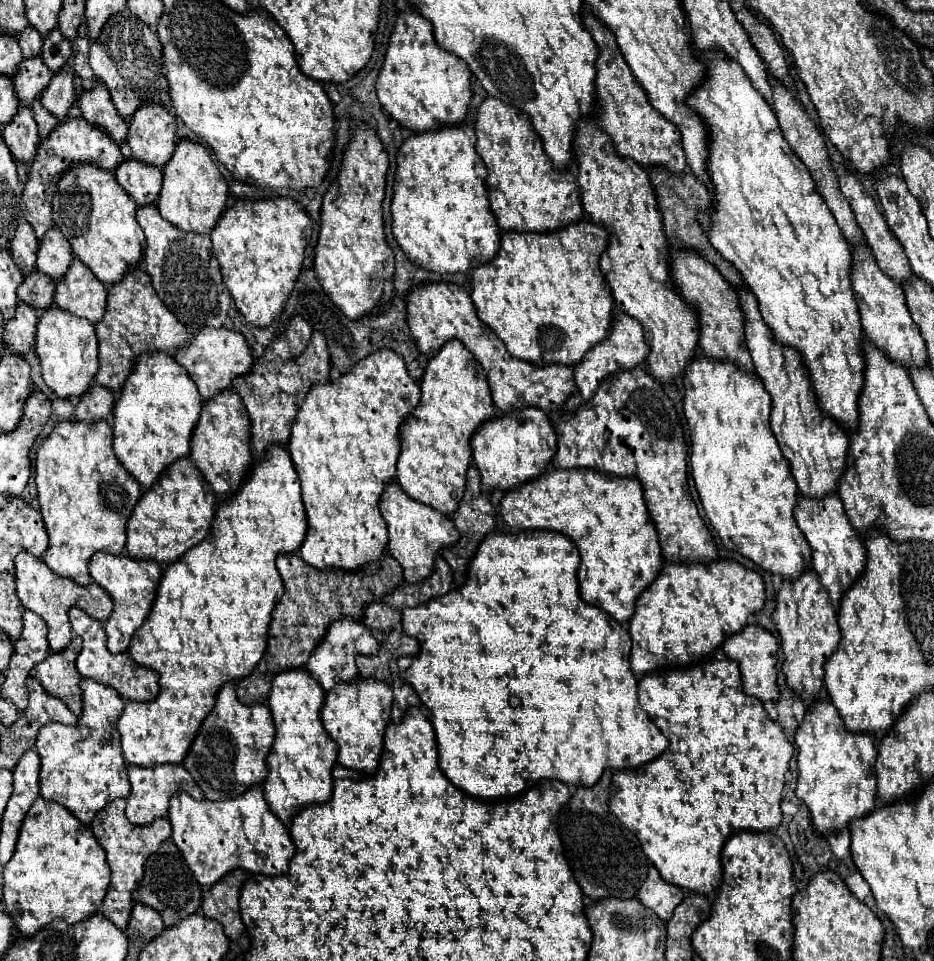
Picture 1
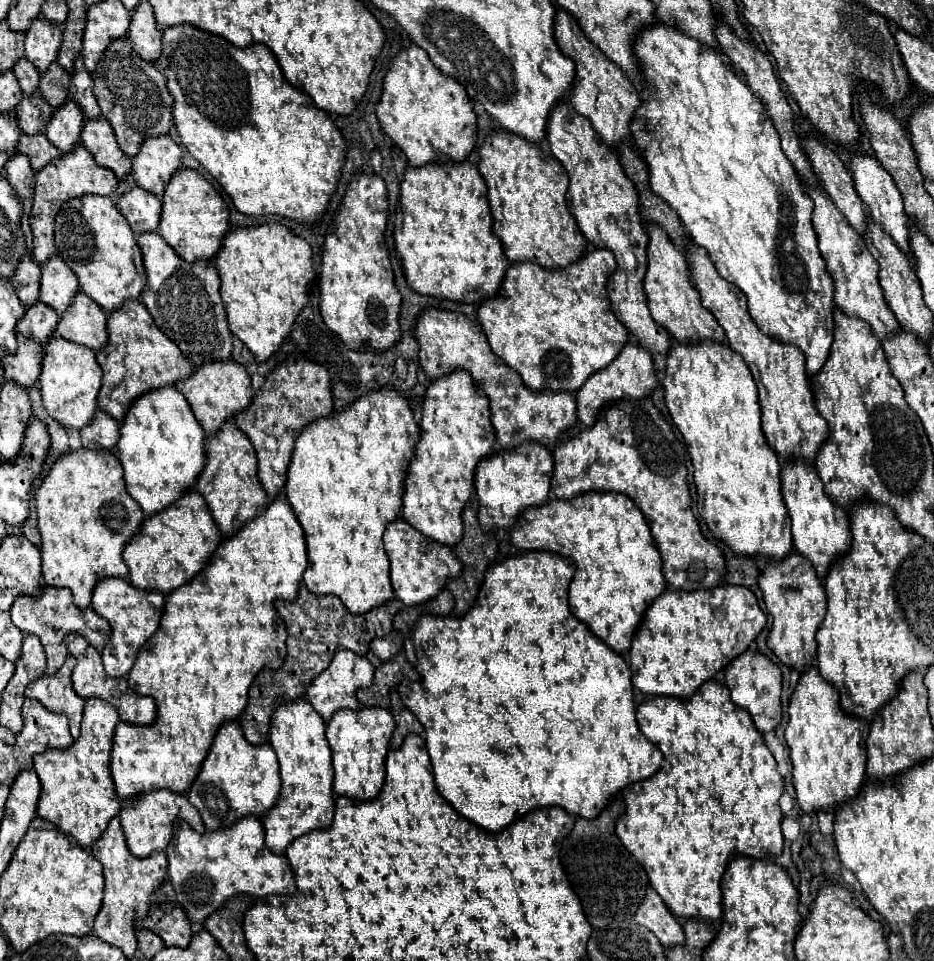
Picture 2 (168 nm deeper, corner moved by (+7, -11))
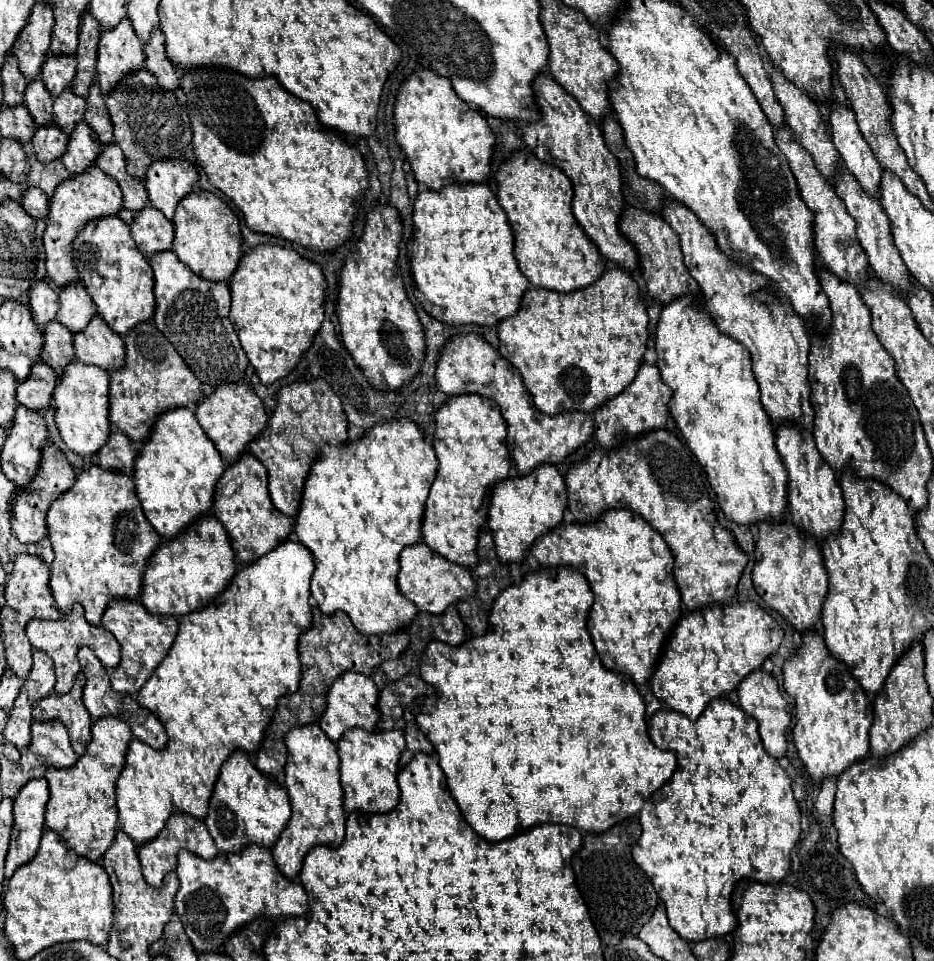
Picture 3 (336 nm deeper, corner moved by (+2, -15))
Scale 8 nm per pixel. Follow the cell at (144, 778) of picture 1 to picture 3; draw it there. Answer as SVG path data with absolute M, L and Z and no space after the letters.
M172 814L170 820L166 822L166 828L152 840L148 842L144 848L140 846L138 848L138 860L142 864L142 874L144 874L144 880L152 886L152 888L160 888L162 886L162 880L168 872L174 872L176 870L176 856L178 856L178 850L180 848L186 848L190 850L192 854L198 854L206 860L214 858L218 854L216 846L214 846L214 840L212 836L208 834L206 830L206 824L202 820L194 820L192 816L188 814Z

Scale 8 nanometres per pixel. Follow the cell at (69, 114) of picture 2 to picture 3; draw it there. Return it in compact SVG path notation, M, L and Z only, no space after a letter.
M80 122L70 134L68 150L62 156L62 164L74 176L74 172L82 172L82 168L90 168L90 164L96 162L100 152L102 152L102 144L98 136L94 136L94 132L84 122Z

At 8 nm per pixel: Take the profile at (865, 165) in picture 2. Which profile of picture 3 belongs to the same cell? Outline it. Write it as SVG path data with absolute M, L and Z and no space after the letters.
M836 104L830 114L830 132L836 150L840 152L844 166L856 176L864 192L874 198L880 198L878 186L882 178L882 166L874 158L870 146L862 138L856 116L848 106Z

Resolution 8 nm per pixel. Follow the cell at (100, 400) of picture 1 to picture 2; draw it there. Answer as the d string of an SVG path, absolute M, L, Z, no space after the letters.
M97 410L97 416L93 416L93 424L81 430L81 440L83 448L113 450L113 444L117 444L119 440L119 420L115 420L103 410Z

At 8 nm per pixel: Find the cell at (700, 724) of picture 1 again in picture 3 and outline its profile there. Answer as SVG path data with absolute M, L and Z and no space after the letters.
M726 698L712 700L696 722L674 710L658 710L650 722L650 738L656 746L676 754L678 768L640 812L642 836L632 848L634 862L650 876L666 906L670 926L686 942L726 936L738 924L730 904L734 886L748 878L766 884L782 882L790 872L790 854L802 832L790 778L778 760L764 750L756 720Z

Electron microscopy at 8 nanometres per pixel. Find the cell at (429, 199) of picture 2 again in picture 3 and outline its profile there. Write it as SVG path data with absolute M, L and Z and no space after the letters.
M450 184L438 192L432 190L422 190L418 192L418 198L414 202L414 234L410 240L410 260L412 260L412 276L416 282L416 288L422 292L422 306L424 310L434 316L436 320L444 322L444 324L478 324L478 326L496 326L500 320L512 316L514 312L518 312L522 296L526 292L526 288L530 288L530 282L526 280L526 276L518 270L518 262L512 254L514 248L514 232L506 220L506 212L502 212L502 206L498 204L496 196L490 192L490 188L486 184Z

